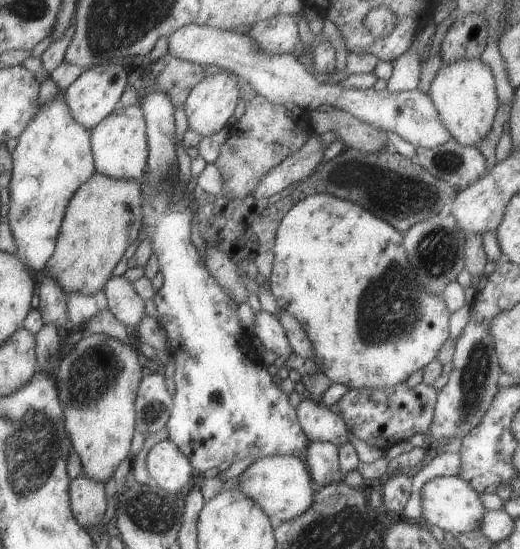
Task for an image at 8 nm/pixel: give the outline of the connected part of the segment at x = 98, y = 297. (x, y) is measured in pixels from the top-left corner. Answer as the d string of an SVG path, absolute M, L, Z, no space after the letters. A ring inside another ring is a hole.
M102 290L91 295L77 292L69 292L65 295L66 316L70 326L83 327L94 313L105 308L107 308L107 302Z

